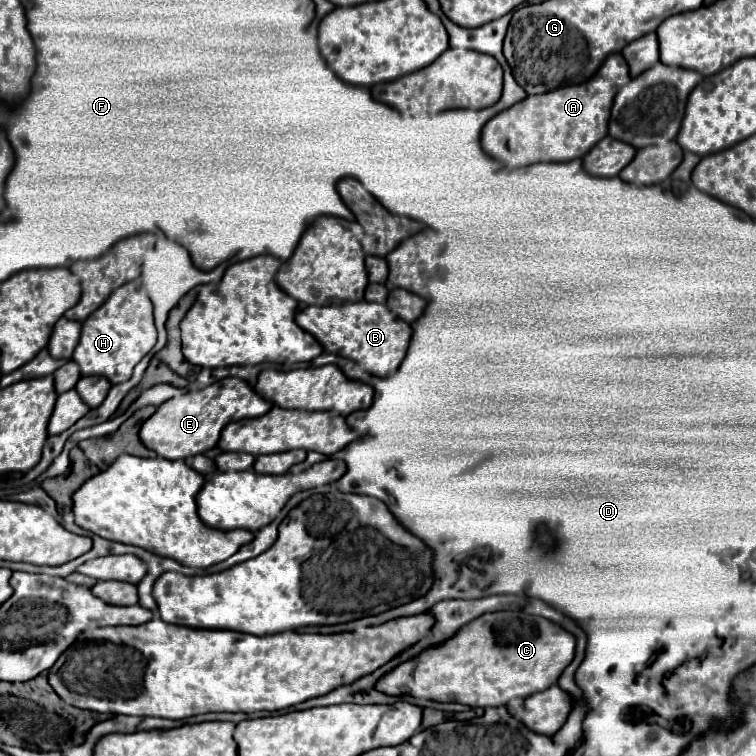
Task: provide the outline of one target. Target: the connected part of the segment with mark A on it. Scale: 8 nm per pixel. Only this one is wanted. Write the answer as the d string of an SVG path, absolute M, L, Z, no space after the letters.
M620 53L610 55L596 77L584 85L562 87L550 93L532 95L492 117L480 137L482 151L508 169L536 161L572 161L584 157L608 131L610 107L616 91L630 81L628 65Z

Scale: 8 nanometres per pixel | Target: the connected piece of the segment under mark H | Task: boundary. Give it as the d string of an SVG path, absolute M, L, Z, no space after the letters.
M140 279L118 287L102 307L98 307L84 323L80 341L74 349L74 361L82 375L104 375L110 383L124 383L132 377L132 369L156 345L156 327L152 303Z

